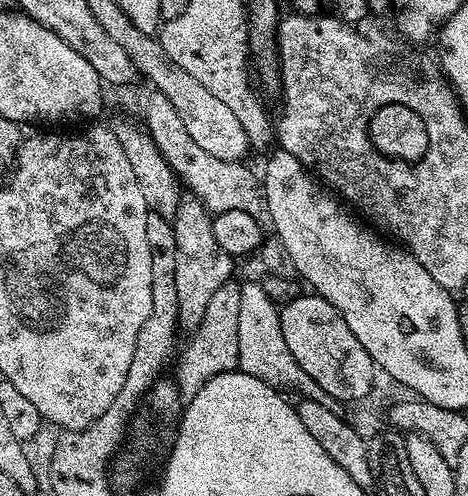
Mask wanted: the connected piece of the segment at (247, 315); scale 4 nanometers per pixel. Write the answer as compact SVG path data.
M244 283L241 287L241 310L237 317L237 350L239 351L238 371L244 372L246 376L253 380L259 380L264 386L279 390L278 388L288 388L291 392L300 392L298 395L305 400L319 402L326 408L335 408L335 401L301 366L297 363L297 358L289 354L289 346L285 346L285 334L281 334L281 318L279 308L265 294L262 283Z

